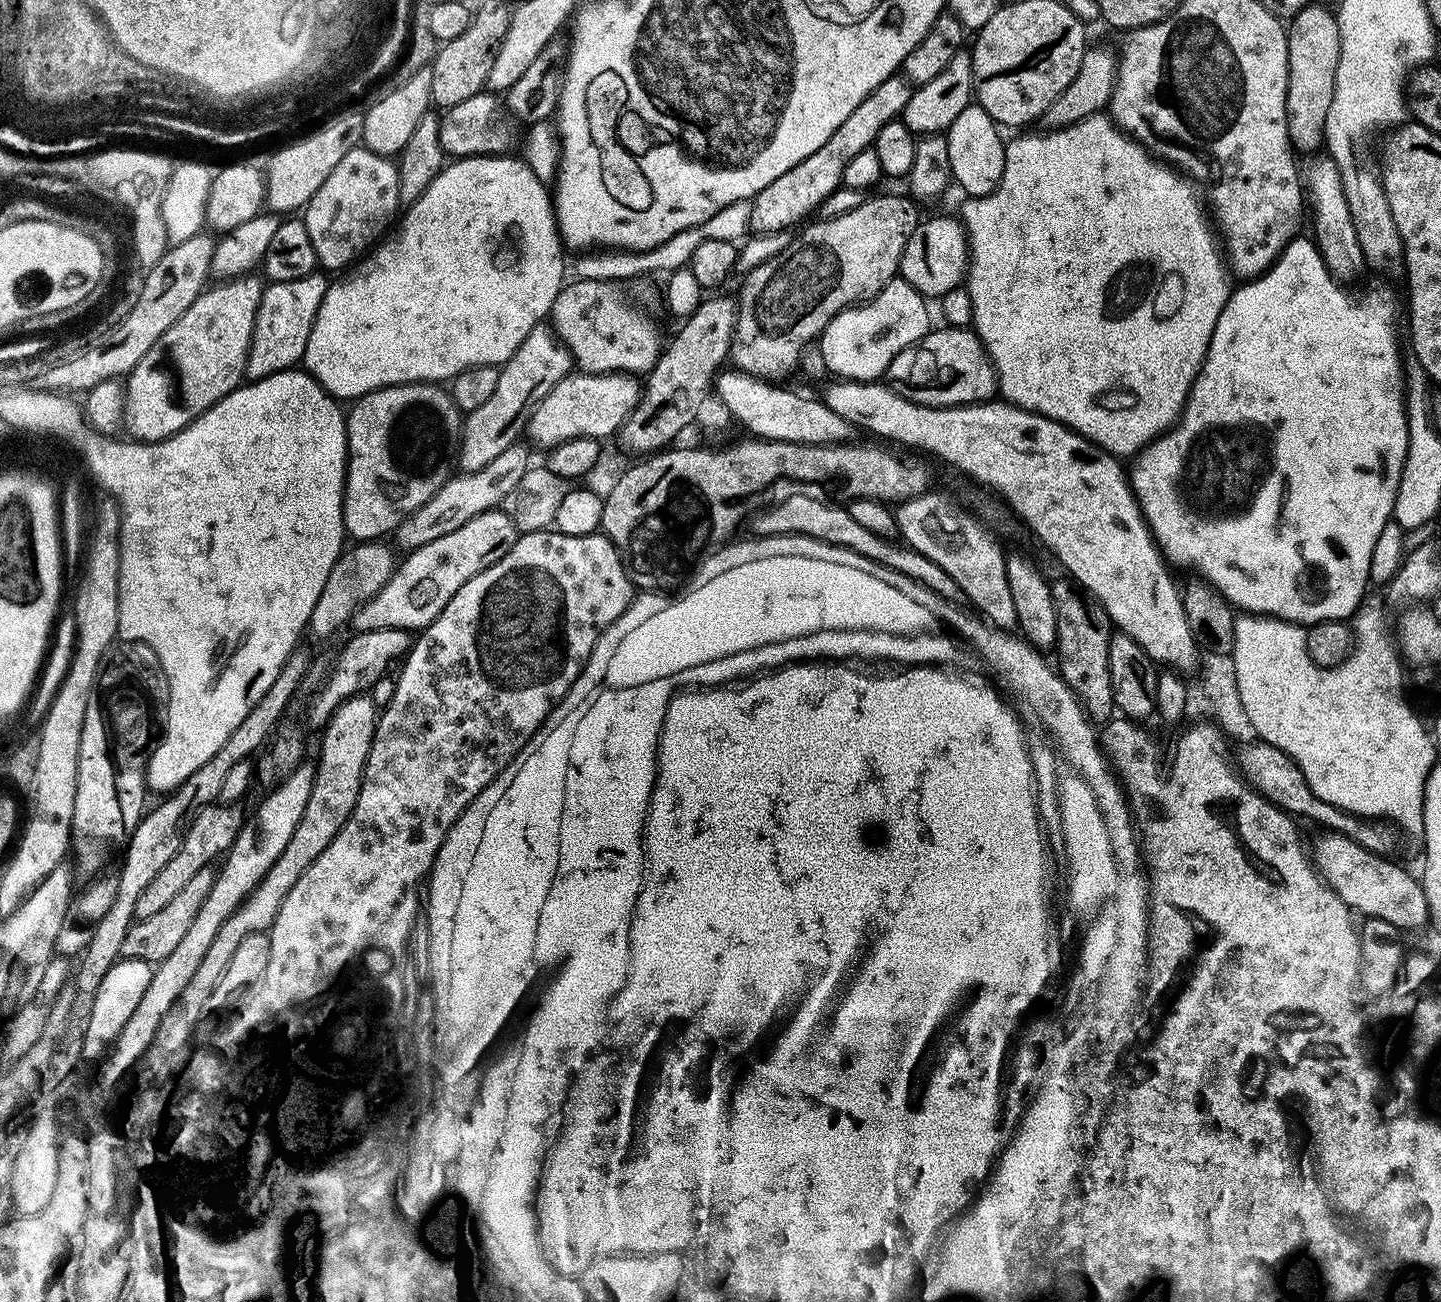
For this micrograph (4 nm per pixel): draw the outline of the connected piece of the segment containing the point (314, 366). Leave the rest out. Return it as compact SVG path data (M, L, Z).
M508 154L477 155L456 158L445 163L422 196L406 208L405 216L399 217L394 228L396 233L385 244L377 243L351 271L340 276L341 280L333 279L329 283L326 298L322 298L322 306L318 306L314 330L310 330L310 342L306 342L302 361L308 375L313 376L326 389L328 395L341 401L352 402L368 392L388 388L391 384L448 382L470 366L487 364L499 366L512 357L518 346L522 346L522 338L526 338L526 334L530 334L530 330L537 328L551 313L554 298L558 298L561 288L566 283L564 277L566 248L560 239L560 229L556 227L554 200L549 189L548 192L544 189L545 181L537 176L523 159L520 161L511 158L512 156Z

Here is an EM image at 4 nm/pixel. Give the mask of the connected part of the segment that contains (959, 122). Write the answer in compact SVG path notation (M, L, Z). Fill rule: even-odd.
M977 102L968 104L962 113L954 118L948 131L945 132L949 147L950 166L953 181L960 186L967 197L976 199L992 193L1001 180L1005 169L1005 143L999 134L1000 130L991 116Z

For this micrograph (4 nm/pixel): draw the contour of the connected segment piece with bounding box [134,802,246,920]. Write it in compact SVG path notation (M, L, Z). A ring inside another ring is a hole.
M213 802L197 814L190 830L186 830L186 838L182 838L182 846L178 846L178 854L174 854L174 858L170 858L170 862L166 862L162 871L148 883L146 890L142 890L142 894L139 895L138 903L134 905L136 920L158 914L158 910L163 910L194 879L194 874L198 874L198 870L215 865L221 857L228 853L246 819L245 813L240 813L238 809L240 808L230 804Z

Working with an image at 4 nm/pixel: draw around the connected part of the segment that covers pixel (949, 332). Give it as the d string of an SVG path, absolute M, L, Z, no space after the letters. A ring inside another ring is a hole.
M947 326L936 330L929 331L890 362L886 371L888 387L902 398L926 408L961 408L963 404L991 401L998 392L996 369L975 331Z

